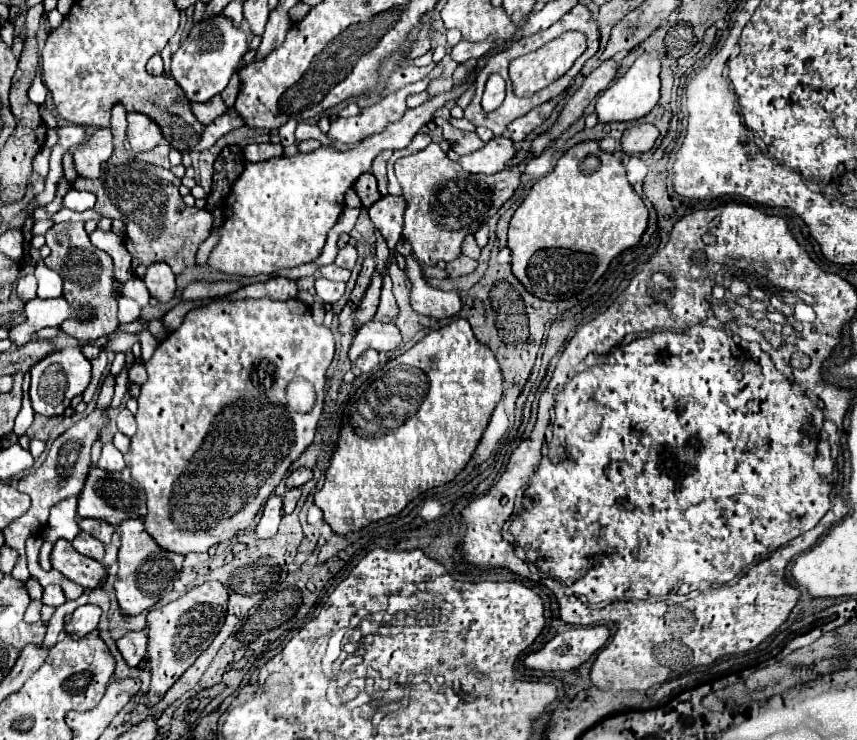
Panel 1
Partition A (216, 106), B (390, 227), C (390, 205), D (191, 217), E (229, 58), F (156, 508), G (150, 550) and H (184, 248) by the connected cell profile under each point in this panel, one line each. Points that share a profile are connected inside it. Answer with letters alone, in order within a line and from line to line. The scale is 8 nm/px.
A
B C
D H
E
F
G

